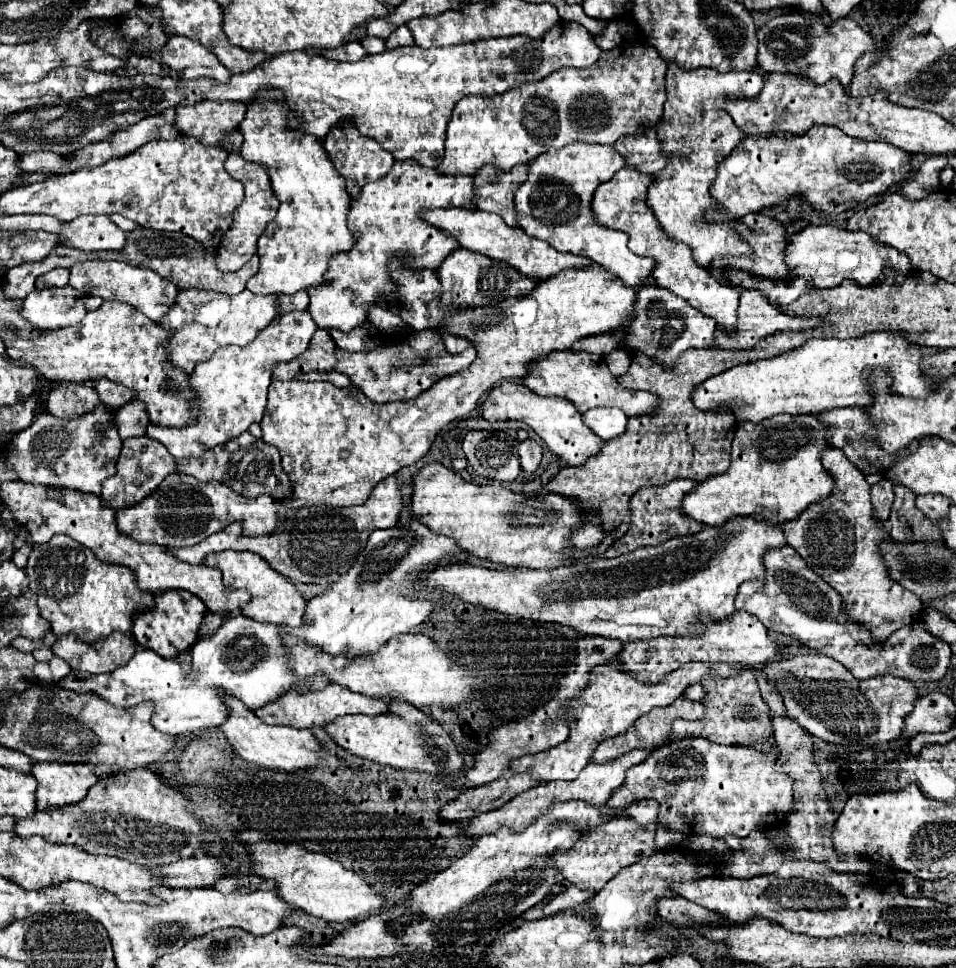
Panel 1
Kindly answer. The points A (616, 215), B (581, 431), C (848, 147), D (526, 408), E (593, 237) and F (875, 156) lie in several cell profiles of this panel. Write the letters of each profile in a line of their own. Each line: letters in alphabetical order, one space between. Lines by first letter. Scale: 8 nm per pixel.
A
B D
C F
E

